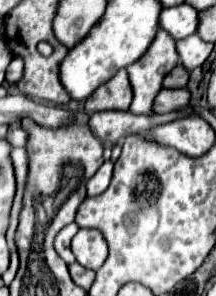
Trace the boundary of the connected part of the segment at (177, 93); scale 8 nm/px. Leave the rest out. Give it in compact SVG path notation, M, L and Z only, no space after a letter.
M160 90L160 96L156 96L154 110L158 114L168 114L168 112L178 112L184 110L190 104L190 90Z

